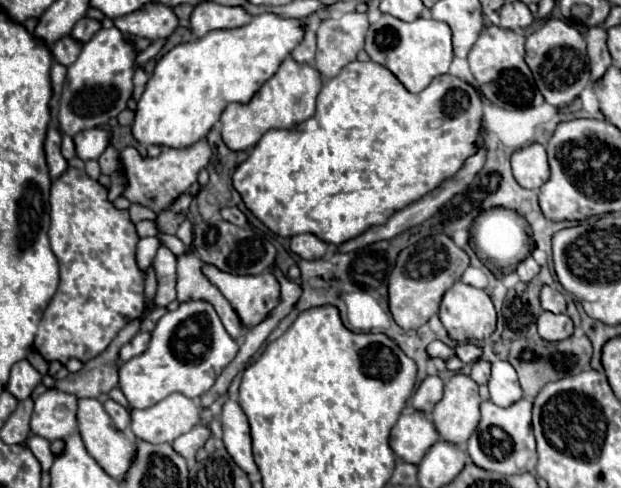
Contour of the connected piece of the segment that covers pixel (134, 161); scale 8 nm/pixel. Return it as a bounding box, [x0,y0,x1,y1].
[119,141,211,213]

